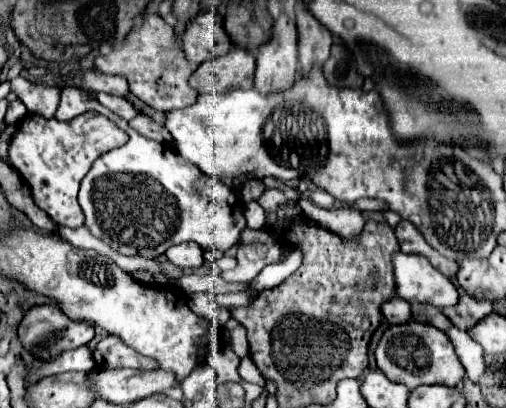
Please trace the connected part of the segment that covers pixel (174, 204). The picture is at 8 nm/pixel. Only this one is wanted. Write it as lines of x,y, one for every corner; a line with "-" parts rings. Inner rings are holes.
62,88
54,118
72,120
88,110
104,114
130,136
124,146
102,154
82,180
78,202
86,216
84,224
96,238
108,242
120,254
140,254
144,258
158,258
170,246
182,242
196,242
202,248
218,248
222,252
238,242
246,220
242,202
232,188
204,176
198,166
182,158
174,148
136,132
126,120
104,108
96,96
86,90
-
148,202
152,204
152,212
140,214
142,210
138,206
146,206
-
144,230
150,234
144,234

